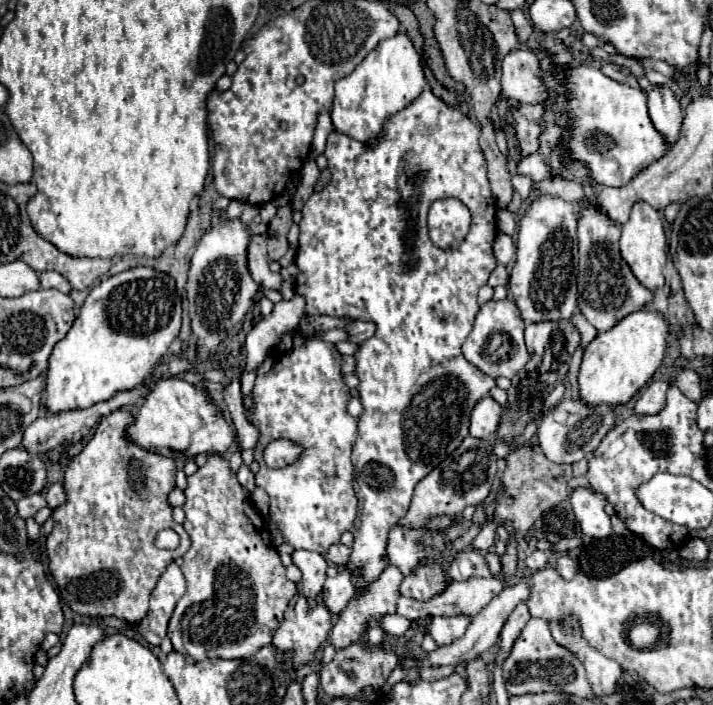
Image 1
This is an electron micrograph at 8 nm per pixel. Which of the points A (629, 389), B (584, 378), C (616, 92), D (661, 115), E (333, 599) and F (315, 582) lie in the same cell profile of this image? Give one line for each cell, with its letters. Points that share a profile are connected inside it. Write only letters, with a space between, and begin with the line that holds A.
A B
C
D
E
F

